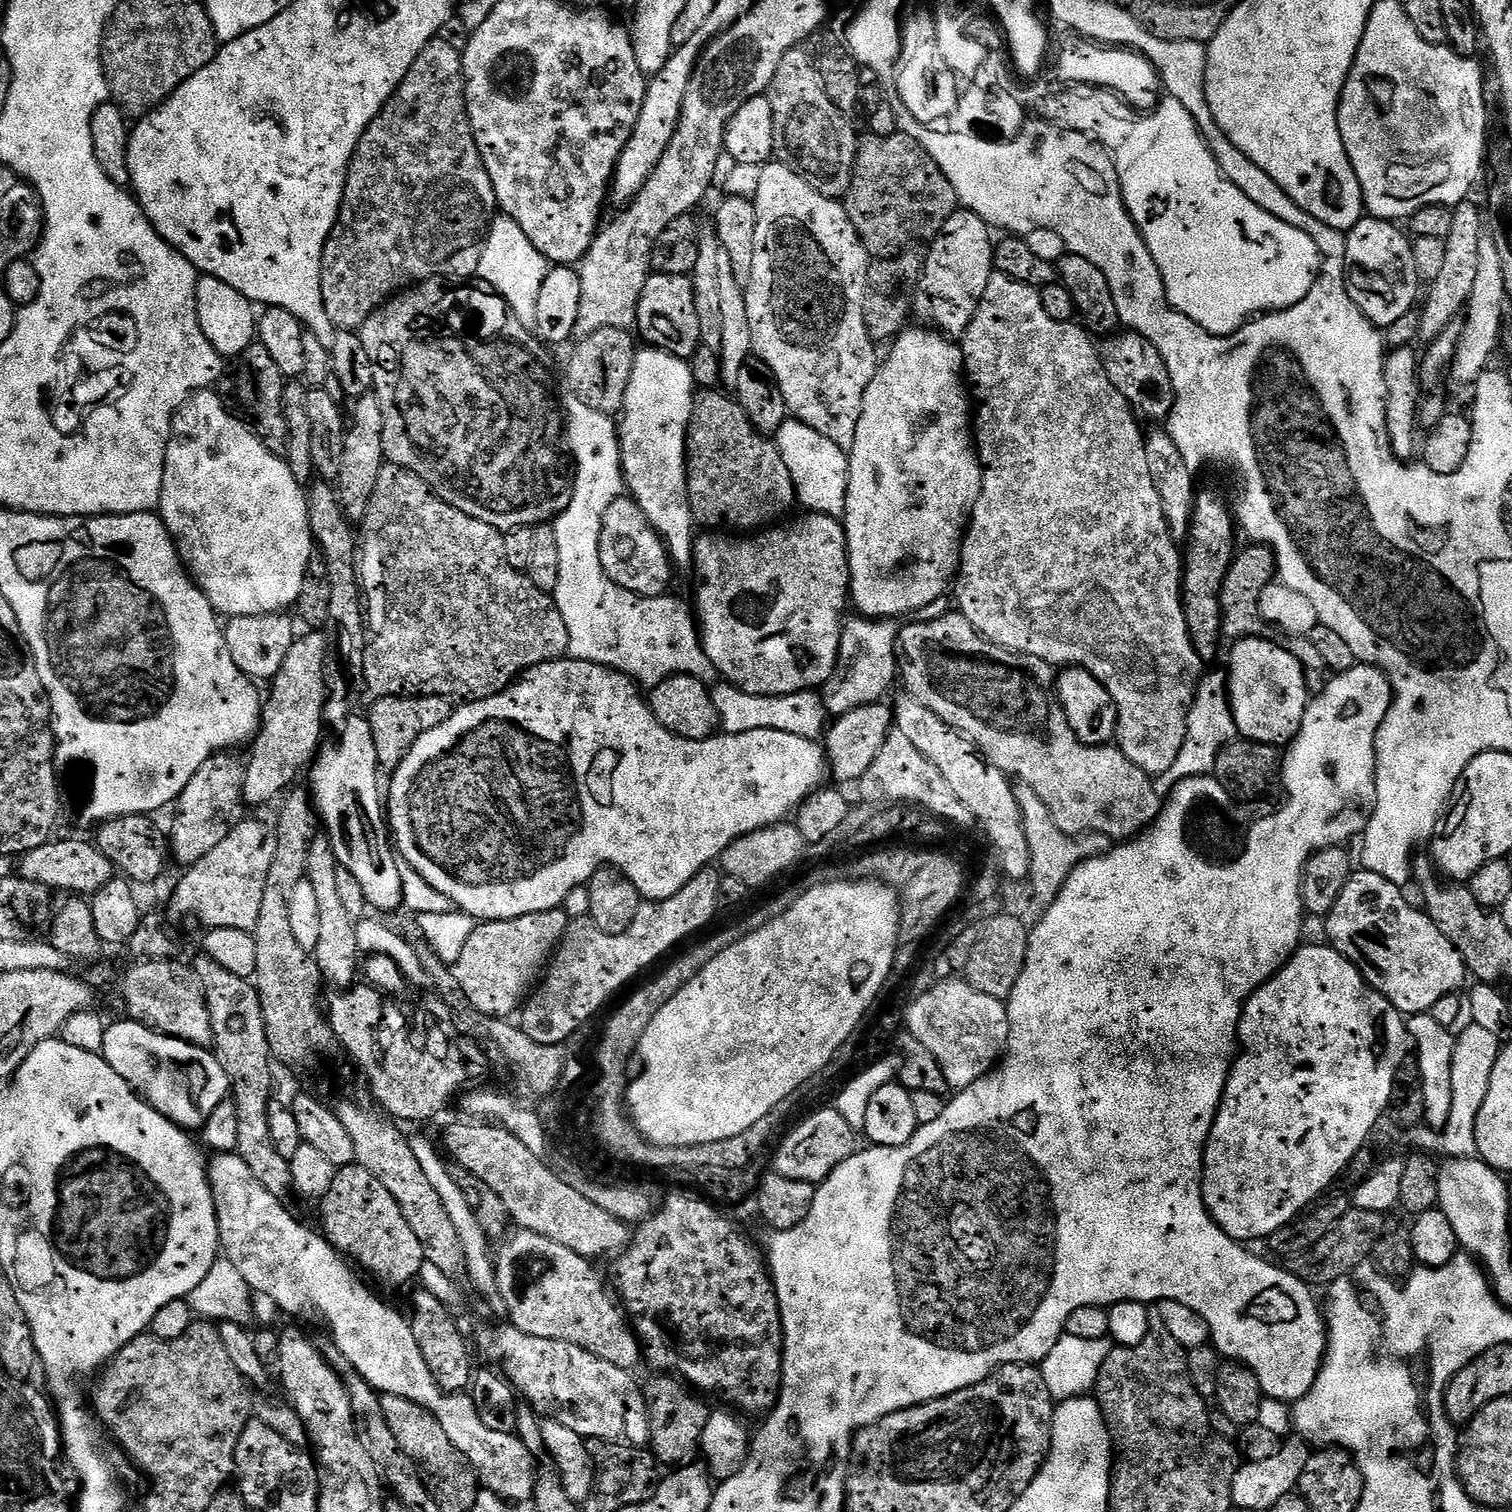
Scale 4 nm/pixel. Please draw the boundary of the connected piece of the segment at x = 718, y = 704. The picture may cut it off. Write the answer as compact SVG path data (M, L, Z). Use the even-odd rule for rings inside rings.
M722 680L711 687L712 701L720 714L721 729L726 733L749 733L750 730L774 729L800 738L819 741L828 726L829 712L819 691L808 689L792 695L750 695Z

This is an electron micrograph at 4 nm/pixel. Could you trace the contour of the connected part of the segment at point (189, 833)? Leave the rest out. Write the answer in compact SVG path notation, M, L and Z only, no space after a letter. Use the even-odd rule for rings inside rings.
M217 754L206 758L202 766L186 782L186 790L174 802L176 817L170 828L170 856L177 865L191 866L210 854L222 838L226 838L234 823L235 814L242 808L244 798L244 764L236 754Z

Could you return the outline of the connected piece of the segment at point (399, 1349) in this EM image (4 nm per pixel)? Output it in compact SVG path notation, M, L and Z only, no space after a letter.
M216 1154L207 1165L208 1181L212 1187L212 1197L218 1218L220 1231L220 1247L227 1260L238 1269L238 1274L246 1278L248 1287L255 1295L266 1295L272 1298L281 1313L289 1312L292 1316L300 1316L303 1312L317 1312L328 1323L330 1339L338 1346L338 1350L346 1358L346 1362L370 1386L385 1396L406 1398L418 1406L427 1408L434 1418L446 1430L450 1442L466 1459L473 1472L488 1479L487 1487L498 1496L503 1496L510 1502L516 1500L531 1501L534 1496L532 1484L532 1464L534 1458L526 1446L522 1446L520 1437L515 1434L490 1430L485 1417L476 1409L475 1399L464 1392L445 1394L434 1382L434 1374L430 1374L430 1366L426 1366L426 1358L422 1358L422 1350L418 1350L418 1342L414 1338L414 1330L407 1315L402 1316L388 1305L383 1304L372 1292L356 1285L352 1277L349 1261L339 1255L335 1248L324 1239L315 1227L307 1228L299 1224L290 1213L284 1209L283 1199L270 1194L258 1178L235 1154Z

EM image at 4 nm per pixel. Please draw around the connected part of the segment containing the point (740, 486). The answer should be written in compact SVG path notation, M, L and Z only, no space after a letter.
M700 390L692 401L692 417L688 423L688 501L692 518L704 530L764 530L784 518L779 516L797 507L794 478L790 478L790 470L782 462L775 439L755 431L740 401L722 393Z

